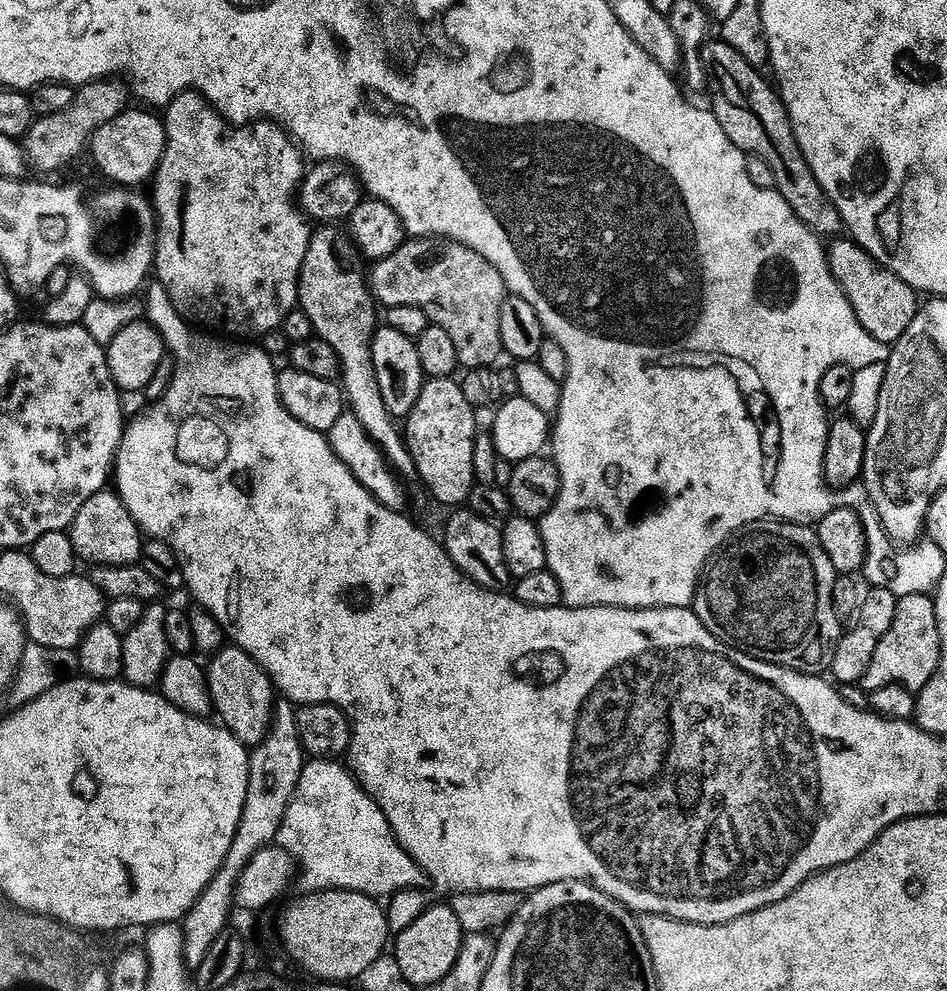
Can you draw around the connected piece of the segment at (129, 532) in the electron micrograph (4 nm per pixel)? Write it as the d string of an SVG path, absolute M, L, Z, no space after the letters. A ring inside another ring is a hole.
M112 490L99 492L82 506L82 510L78 510L78 518L74 518L70 537L73 549L83 563L85 560L89 566L102 568L139 565L140 555L146 543L140 527L136 525L136 519Z

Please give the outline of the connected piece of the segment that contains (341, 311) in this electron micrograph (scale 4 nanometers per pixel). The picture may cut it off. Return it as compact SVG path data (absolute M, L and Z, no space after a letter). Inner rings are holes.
M320 226L313 231L300 271L298 308L313 324L319 341L330 345L339 356L342 391L347 407L362 422L380 451L388 457L393 469L411 473L412 456L408 452L405 437L401 429L400 432L396 429L397 421L386 410L386 402L382 402L382 390L378 390L374 374L372 340L376 337L378 327L378 305L370 291L366 268L364 272L365 265L356 245L338 229L336 226Z

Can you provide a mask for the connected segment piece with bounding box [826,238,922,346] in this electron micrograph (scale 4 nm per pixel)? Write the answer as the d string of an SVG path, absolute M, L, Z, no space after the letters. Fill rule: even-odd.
M851 238L840 239L833 239L826 248L828 265L838 286L846 294L850 306L854 306L854 314L858 314L862 330L878 338L878 342L896 345L903 336L908 335L914 318L922 311L921 297L916 289L902 282L898 274L876 261L861 244Z

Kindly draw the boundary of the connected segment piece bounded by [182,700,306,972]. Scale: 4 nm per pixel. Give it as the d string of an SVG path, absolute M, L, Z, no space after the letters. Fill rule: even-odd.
M277 701L267 738L251 751L246 804L243 807L239 832L231 843L230 854L224 859L223 867L182 922L184 960L191 971L195 972L202 964L215 938L220 937L227 929L230 914L235 909L237 882L241 878L242 870L246 868L254 854L275 843L279 837L286 810L297 790L306 763L306 753L298 734L297 711L297 707L291 701Z

